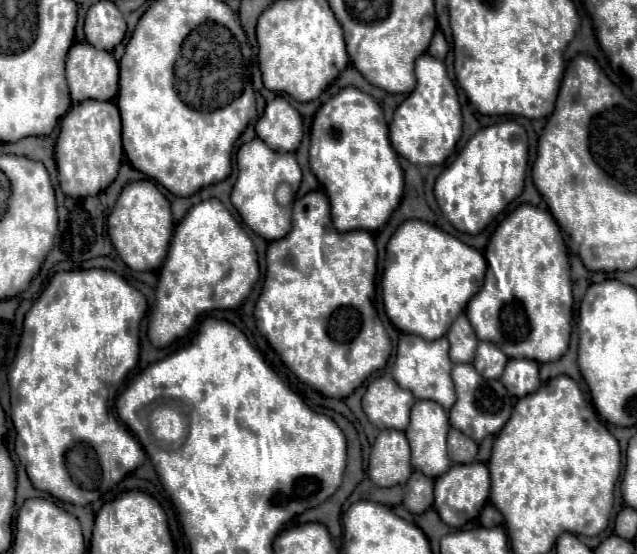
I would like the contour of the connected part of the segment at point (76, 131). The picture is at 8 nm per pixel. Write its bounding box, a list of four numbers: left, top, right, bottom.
[56,100,122,196]

